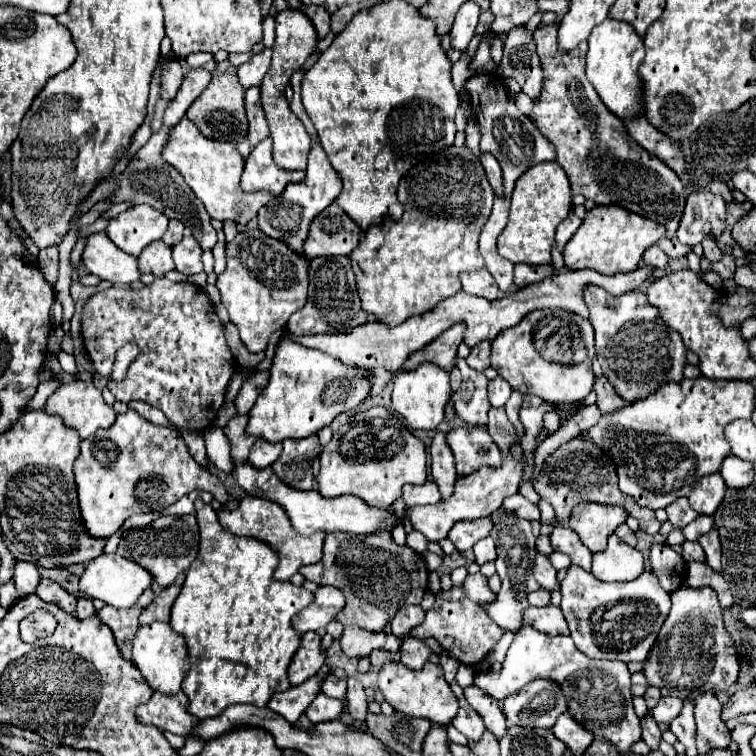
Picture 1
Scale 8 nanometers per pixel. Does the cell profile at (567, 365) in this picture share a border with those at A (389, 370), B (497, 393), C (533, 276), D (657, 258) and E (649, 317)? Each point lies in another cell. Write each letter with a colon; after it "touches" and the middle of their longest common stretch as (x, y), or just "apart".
A: touches (541, 309)
B: touches (506, 381)
C: apart
D: apart
E: touches (593, 336)

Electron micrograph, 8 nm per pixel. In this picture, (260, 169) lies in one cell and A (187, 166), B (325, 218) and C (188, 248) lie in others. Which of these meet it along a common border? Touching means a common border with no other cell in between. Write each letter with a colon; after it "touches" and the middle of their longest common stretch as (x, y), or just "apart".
A: touches (253, 191)
B: apart
C: apart

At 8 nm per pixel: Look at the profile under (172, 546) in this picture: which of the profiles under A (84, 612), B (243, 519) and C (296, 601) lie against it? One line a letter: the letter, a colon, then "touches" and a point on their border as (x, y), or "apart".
A: apart
B: apart
C: touches (198, 544)

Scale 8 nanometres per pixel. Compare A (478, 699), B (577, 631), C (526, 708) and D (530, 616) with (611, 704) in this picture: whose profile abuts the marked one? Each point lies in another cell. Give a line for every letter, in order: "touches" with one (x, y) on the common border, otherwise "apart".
A: touches (486, 693)
B: touches (593, 658)
C: touches (546, 679)
D: touches (545, 631)

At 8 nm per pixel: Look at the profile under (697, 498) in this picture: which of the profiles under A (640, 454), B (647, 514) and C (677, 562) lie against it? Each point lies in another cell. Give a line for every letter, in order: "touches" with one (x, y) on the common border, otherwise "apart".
A: touches (700, 479)
B: apart
C: apart

